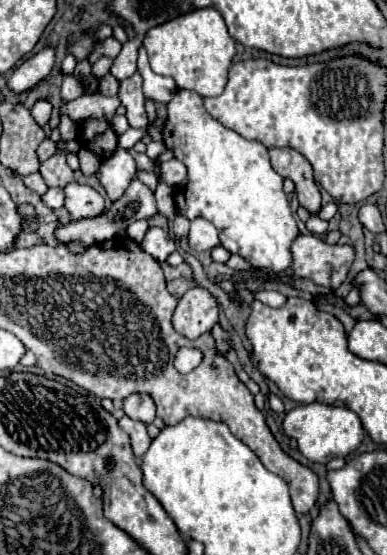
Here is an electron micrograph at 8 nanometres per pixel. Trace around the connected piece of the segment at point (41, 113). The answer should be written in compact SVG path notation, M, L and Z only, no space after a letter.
M36 100L34 108L32 108L32 116L40 126L44 126L48 122L50 112L52 112L52 104L48 100Z

